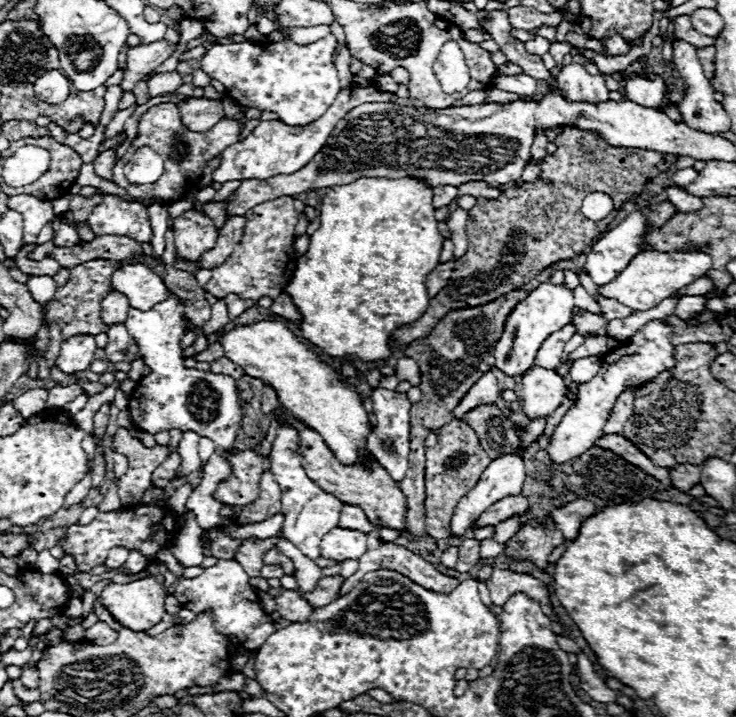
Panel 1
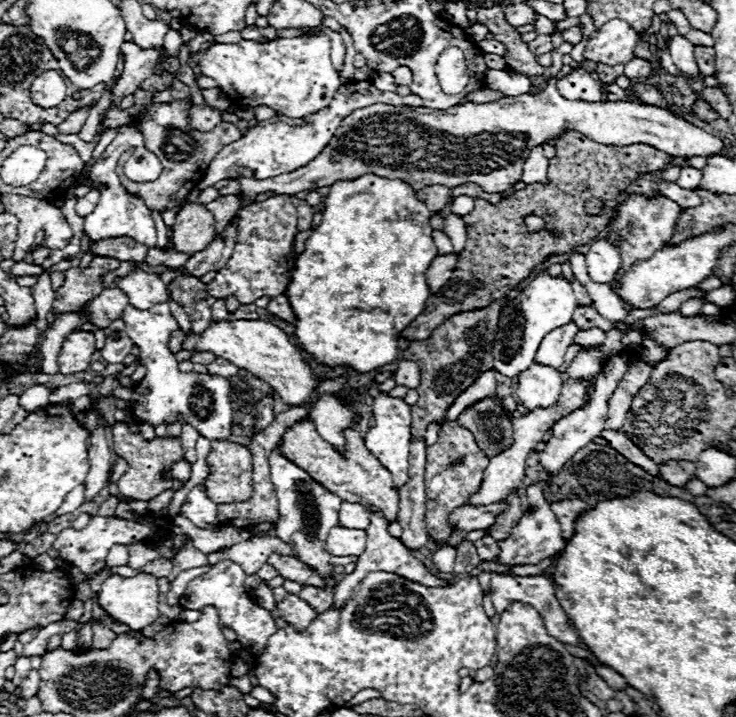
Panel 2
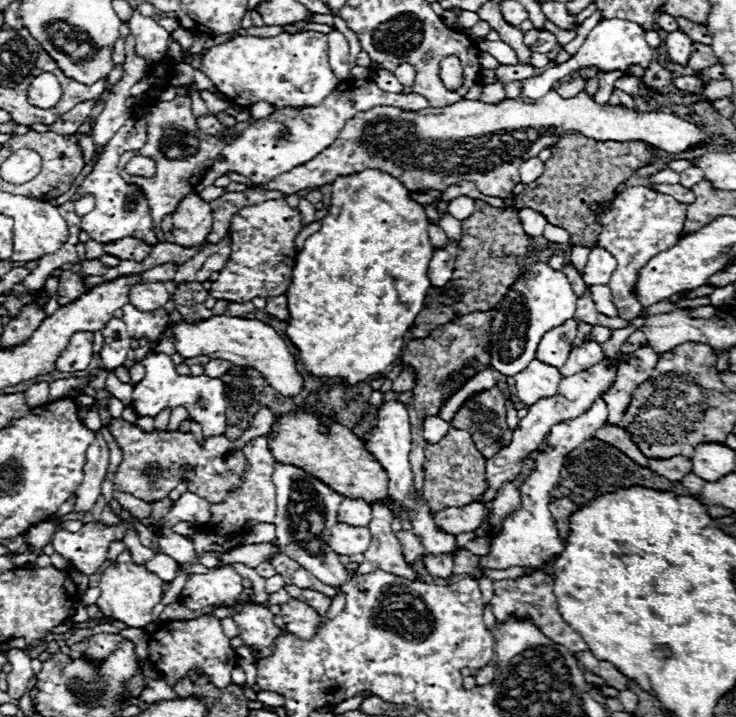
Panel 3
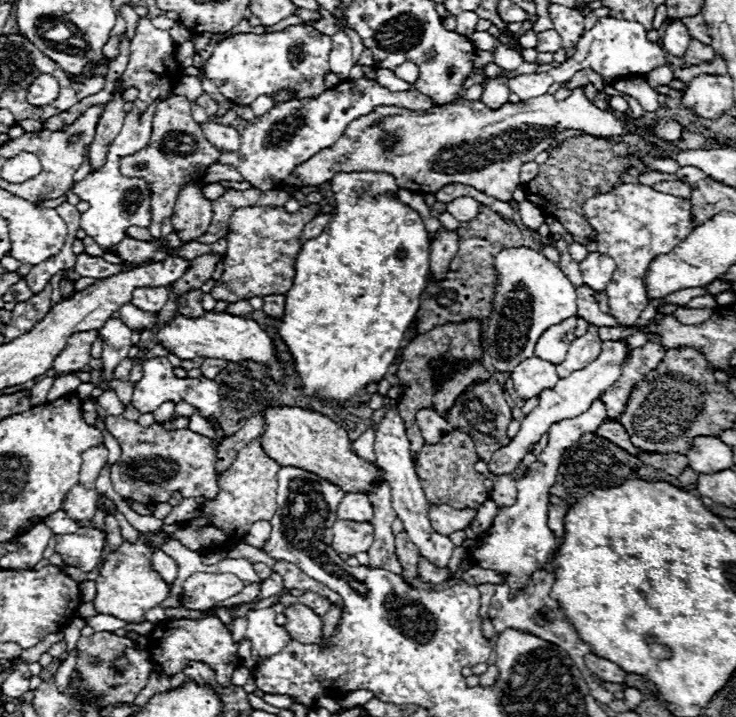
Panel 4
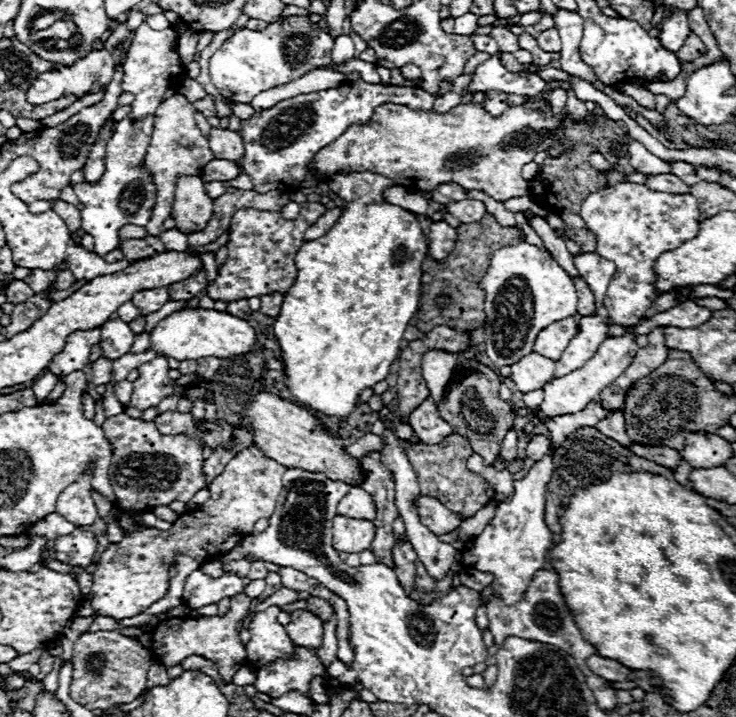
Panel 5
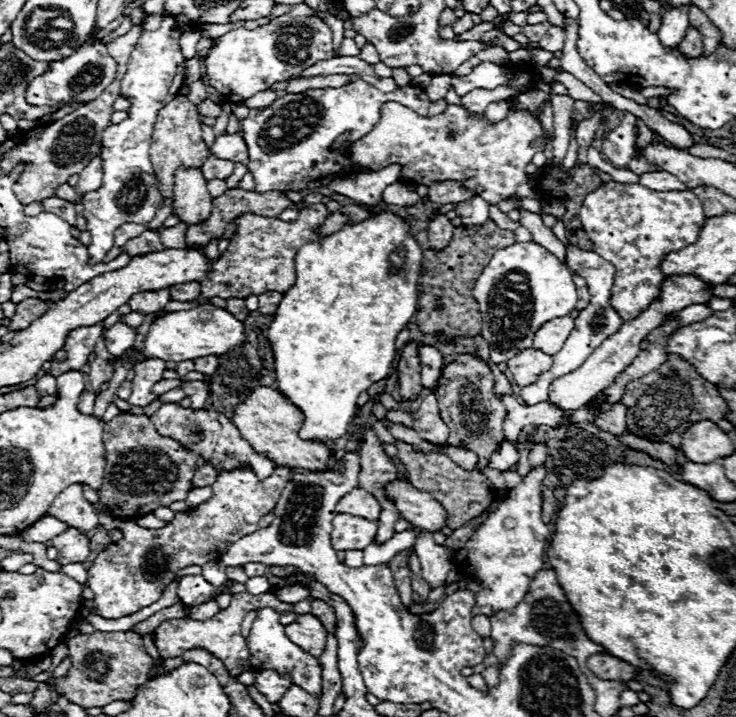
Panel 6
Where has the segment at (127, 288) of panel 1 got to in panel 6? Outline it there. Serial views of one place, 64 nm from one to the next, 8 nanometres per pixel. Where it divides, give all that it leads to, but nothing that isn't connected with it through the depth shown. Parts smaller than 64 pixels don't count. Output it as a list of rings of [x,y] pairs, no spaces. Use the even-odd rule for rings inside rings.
[[[164,288],[160,292],[140,292],[138,296],[130,298],[128,306],[138,314],[150,314],[164,308],[168,302],[170,302],[170,292]]]

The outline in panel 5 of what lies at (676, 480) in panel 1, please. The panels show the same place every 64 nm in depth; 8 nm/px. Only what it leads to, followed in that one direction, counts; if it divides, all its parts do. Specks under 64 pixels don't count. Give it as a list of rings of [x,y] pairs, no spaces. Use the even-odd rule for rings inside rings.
[[[632,442],[630,452],[638,454],[638,456],[646,456],[648,460],[654,460],[670,470],[674,470],[678,466],[678,460],[680,460],[680,452],[674,448],[668,448],[668,446],[642,446],[642,444]]]

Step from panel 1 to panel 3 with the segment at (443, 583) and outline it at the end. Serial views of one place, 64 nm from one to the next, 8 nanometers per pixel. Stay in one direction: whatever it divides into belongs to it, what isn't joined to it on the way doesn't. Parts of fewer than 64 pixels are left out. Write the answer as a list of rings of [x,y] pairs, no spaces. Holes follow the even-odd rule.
[[[376,500],[372,504],[372,520],[368,524],[372,532],[372,542],[370,548],[364,552],[364,562],[356,570],[358,574],[372,570],[386,570],[390,574],[416,580],[416,572],[406,564],[400,550],[400,542],[390,528],[394,518],[396,512],[390,508],[388,502]],[[338,590],[338,596],[332,598],[332,604],[330,604],[330,610],[326,612],[326,618],[336,618],[342,610],[344,610],[344,604],[346,604],[346,596],[344,592]]]

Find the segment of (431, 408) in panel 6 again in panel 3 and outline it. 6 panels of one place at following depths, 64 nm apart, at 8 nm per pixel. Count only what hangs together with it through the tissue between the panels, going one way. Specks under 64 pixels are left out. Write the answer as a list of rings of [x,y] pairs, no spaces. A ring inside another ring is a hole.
[[[426,416],[422,428],[424,428],[424,440],[428,444],[436,444],[450,430],[450,424],[438,416]]]

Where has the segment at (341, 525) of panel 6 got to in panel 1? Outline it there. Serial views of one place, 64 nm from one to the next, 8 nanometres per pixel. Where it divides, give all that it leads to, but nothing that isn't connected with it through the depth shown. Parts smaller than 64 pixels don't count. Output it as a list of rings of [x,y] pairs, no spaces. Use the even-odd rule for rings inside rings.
[[[332,528],[320,542],[320,552],[324,558],[334,560],[358,560],[362,552],[366,552],[366,540],[368,536],[358,530],[346,530],[346,528]]]

